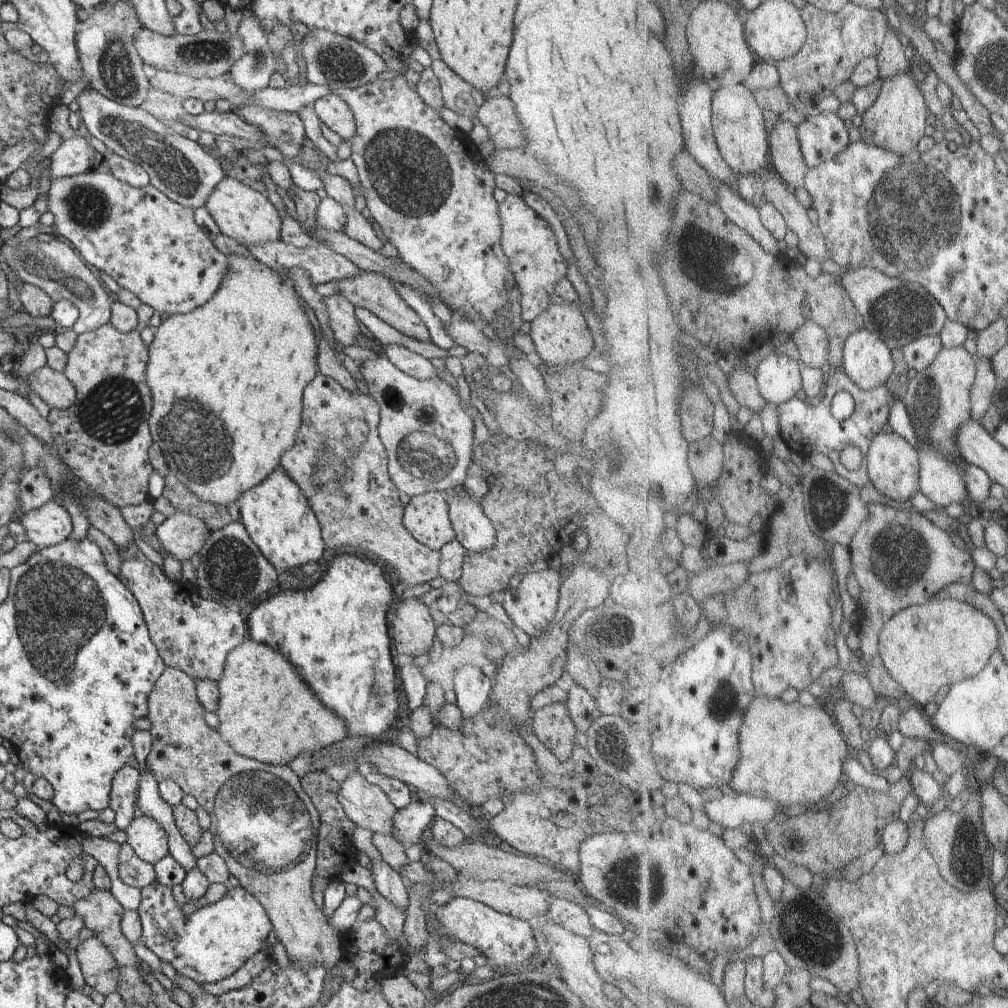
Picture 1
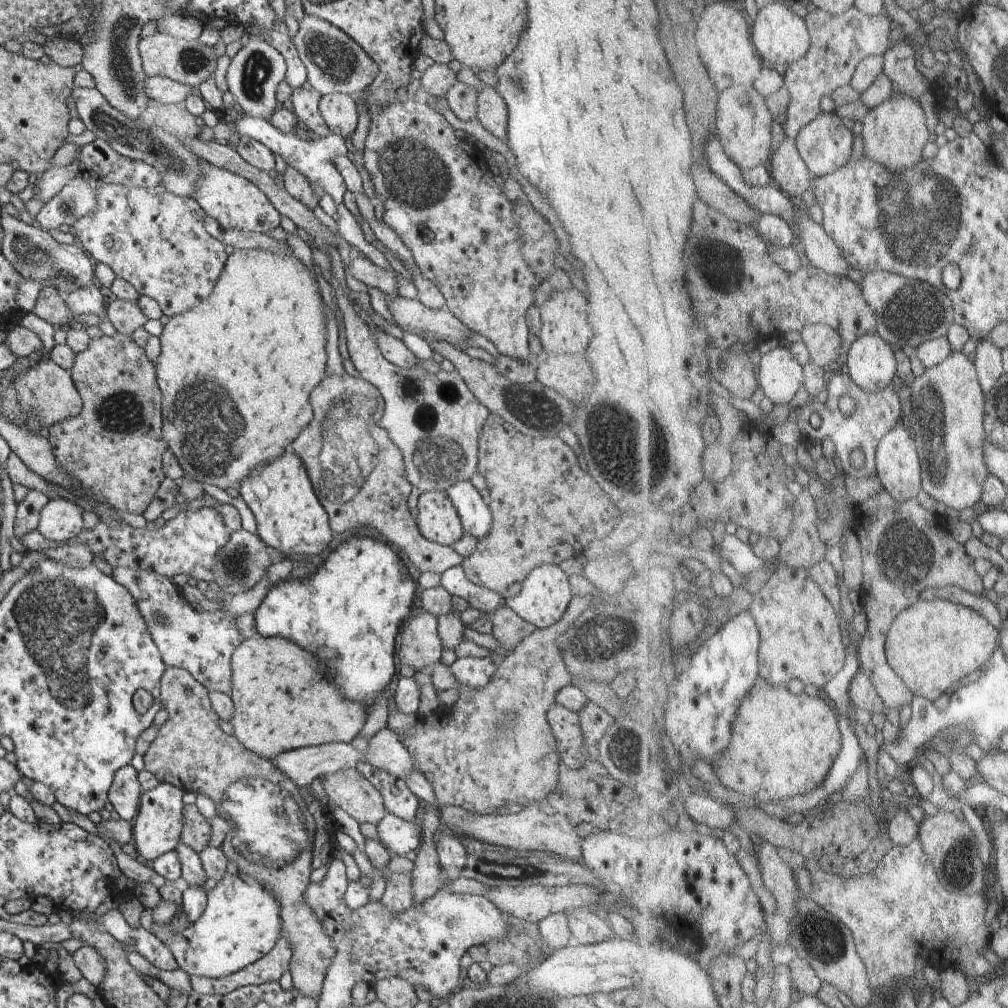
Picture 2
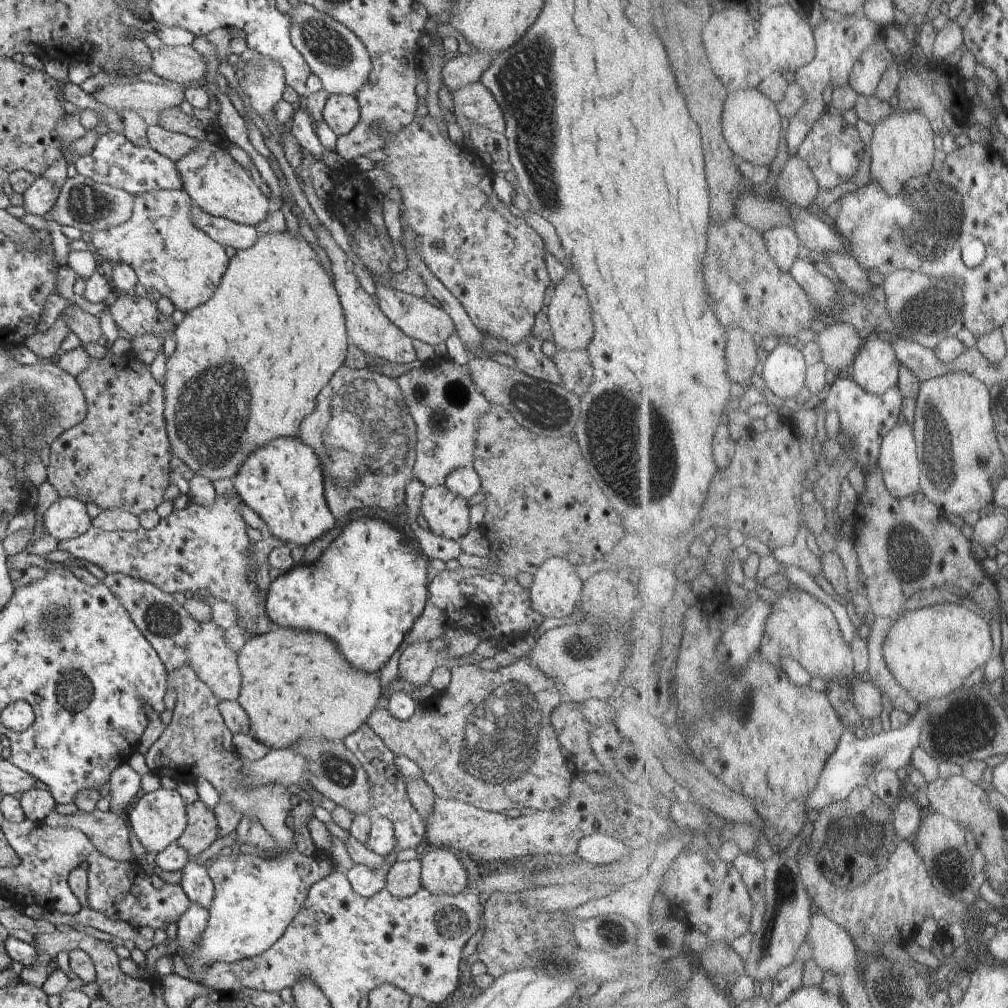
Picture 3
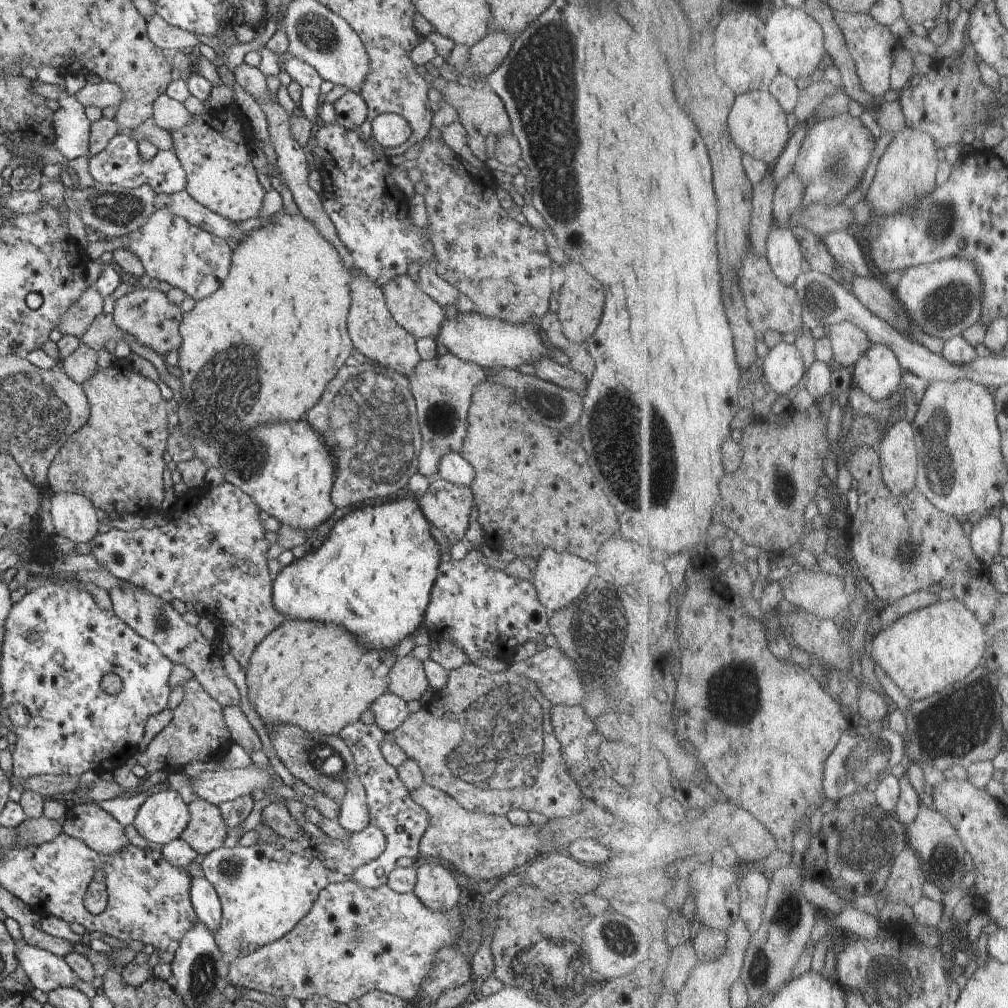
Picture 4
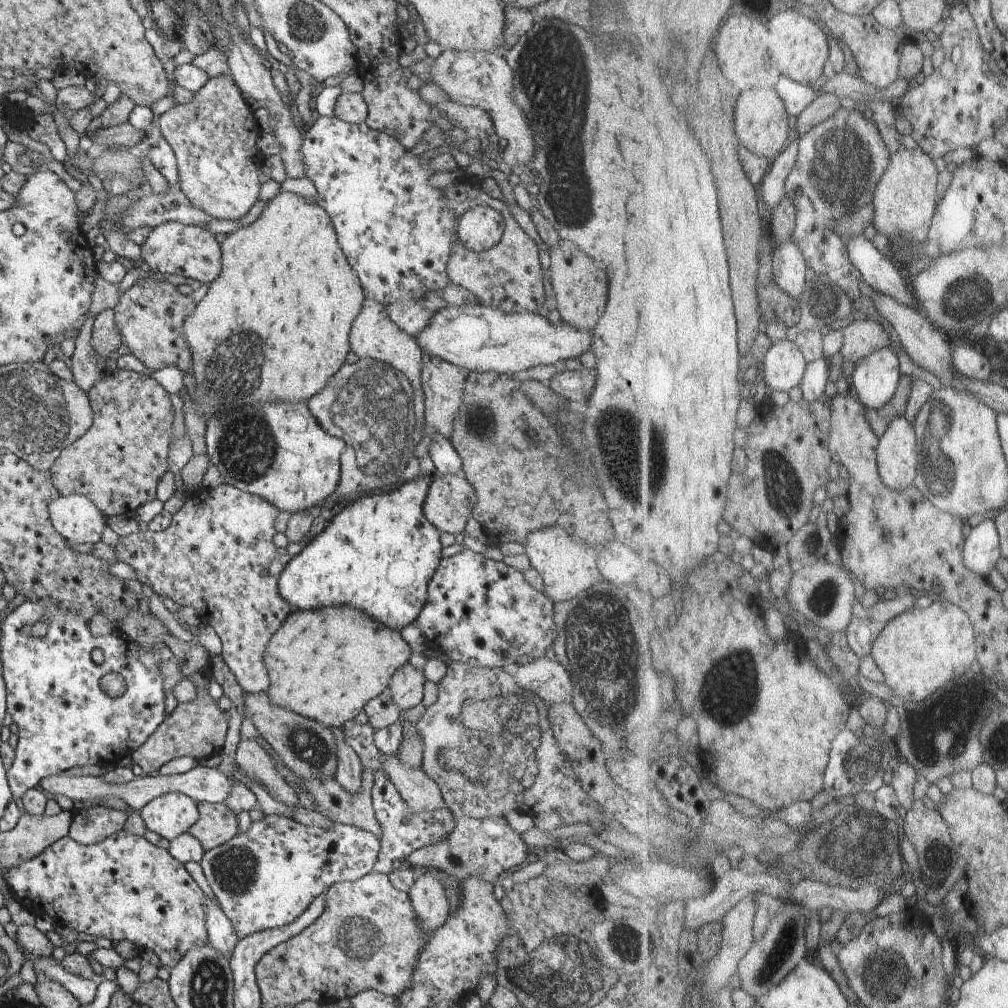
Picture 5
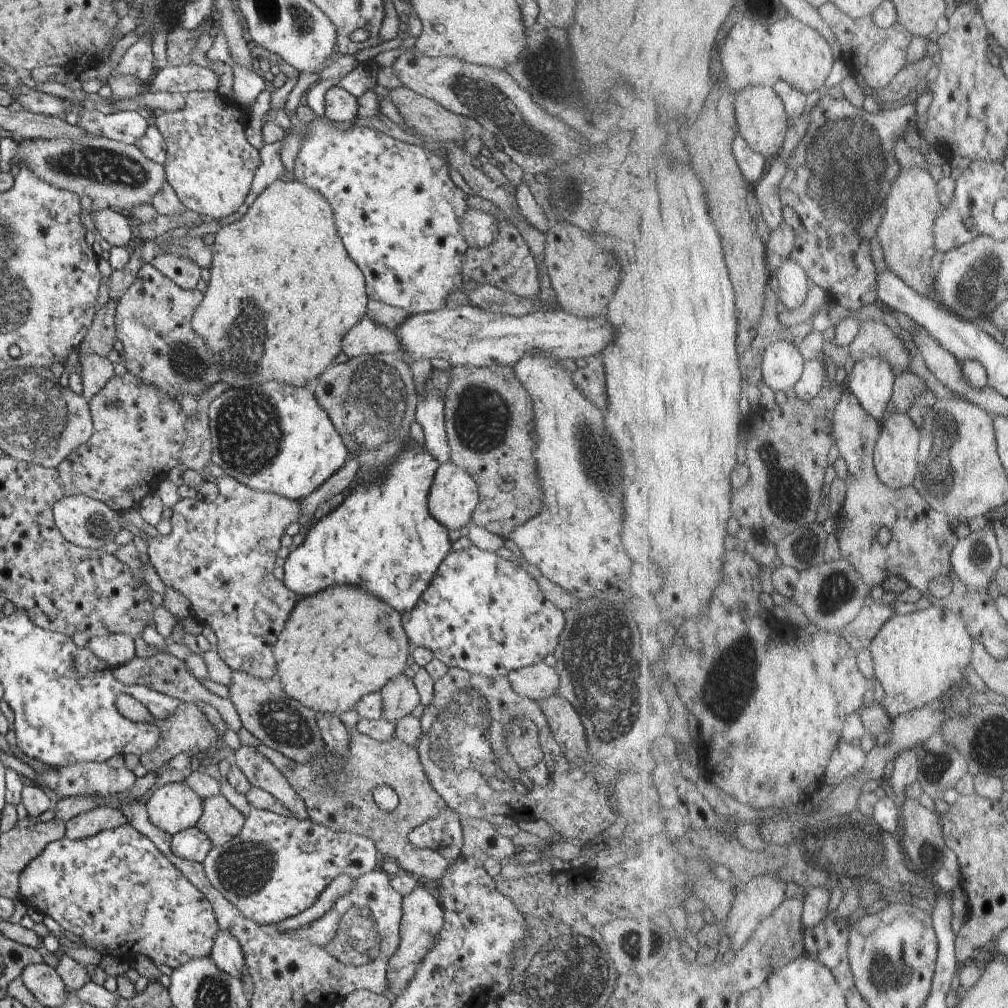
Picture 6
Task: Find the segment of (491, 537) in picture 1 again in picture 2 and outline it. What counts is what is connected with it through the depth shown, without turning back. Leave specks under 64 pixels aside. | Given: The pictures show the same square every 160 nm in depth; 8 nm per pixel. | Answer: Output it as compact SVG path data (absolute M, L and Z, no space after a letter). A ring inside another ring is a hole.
M470 479L455 482L446 491L457 508L464 533L471 534L478 540L485 537L493 524L493 514Z

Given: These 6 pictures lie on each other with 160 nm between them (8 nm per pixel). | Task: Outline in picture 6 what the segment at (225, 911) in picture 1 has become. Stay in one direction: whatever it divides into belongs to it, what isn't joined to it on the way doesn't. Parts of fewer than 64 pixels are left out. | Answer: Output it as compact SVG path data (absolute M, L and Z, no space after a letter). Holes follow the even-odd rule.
M251 809L240 834L222 846L213 846L202 862L207 877L215 889L229 900L247 919L260 925L279 923L298 916L310 908L324 889L339 874L346 873L356 879L376 868L380 857L375 842L364 835L314 824L306 820L285 817L275 812Z

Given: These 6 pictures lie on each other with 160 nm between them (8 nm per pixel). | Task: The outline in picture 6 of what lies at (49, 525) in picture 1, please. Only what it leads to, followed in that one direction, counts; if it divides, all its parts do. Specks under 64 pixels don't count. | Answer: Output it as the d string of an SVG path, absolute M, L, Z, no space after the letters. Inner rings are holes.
M65 495L53 506L55 526L69 542L85 549L98 550L114 542L120 532L120 513L111 509L106 503L88 495Z

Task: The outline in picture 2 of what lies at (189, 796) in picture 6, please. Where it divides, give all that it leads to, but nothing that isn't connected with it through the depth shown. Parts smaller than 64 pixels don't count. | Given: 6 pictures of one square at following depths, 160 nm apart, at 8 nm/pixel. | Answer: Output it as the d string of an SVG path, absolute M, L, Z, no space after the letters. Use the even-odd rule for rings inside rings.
M161 782L156 788L142 792L134 820L132 840L140 854L140 860L149 863L177 847L181 841L184 805L183 790L170 783Z

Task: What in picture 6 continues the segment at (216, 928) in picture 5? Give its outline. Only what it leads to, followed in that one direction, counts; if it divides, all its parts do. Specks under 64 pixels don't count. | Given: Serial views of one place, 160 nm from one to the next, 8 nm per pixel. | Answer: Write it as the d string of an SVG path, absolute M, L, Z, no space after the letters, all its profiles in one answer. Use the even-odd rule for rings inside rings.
M219 930L209 958L220 970L237 979L242 979L247 970L240 943L226 931Z

